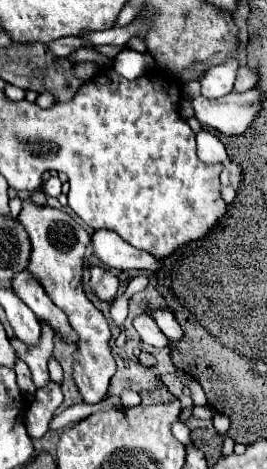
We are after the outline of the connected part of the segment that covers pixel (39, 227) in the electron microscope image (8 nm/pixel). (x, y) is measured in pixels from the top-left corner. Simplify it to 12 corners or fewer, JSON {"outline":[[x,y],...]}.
{"outline":[[24,199],[28,269],[76,331],[74,383],[100,403],[116,373],[108,319],[82,285],[86,229]]}

